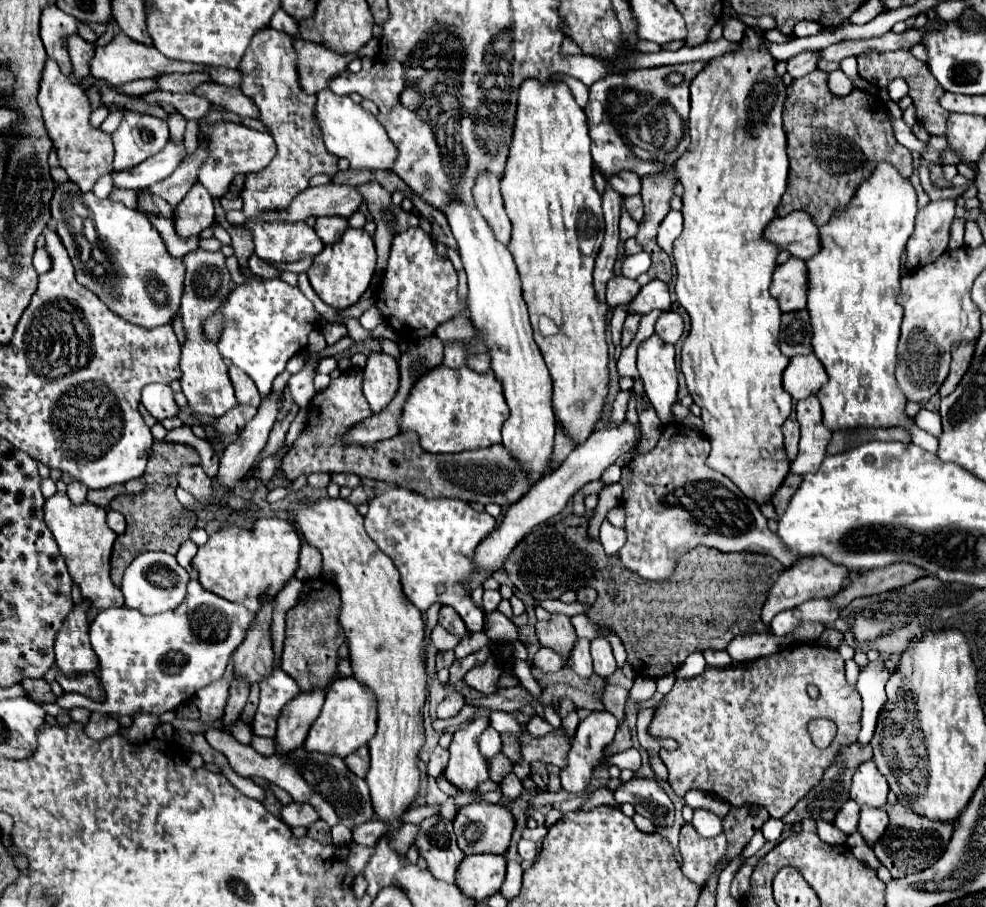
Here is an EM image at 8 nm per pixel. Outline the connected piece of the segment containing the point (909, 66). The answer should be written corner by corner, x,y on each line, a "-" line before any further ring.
896,50
896,52
886,52
886,54
862,54
862,56
858,56
858,72
864,80
868,80
870,84
874,84
878,88
888,86
896,78
904,78
908,82
908,88
910,88
908,96
914,102
918,122
926,128
926,132
930,136
944,136
946,134
946,120
948,120
950,112
942,110
942,106
938,104
944,90
942,90
942,86
938,86
936,78
930,74
928,66
924,62
916,60
910,54
910,50

